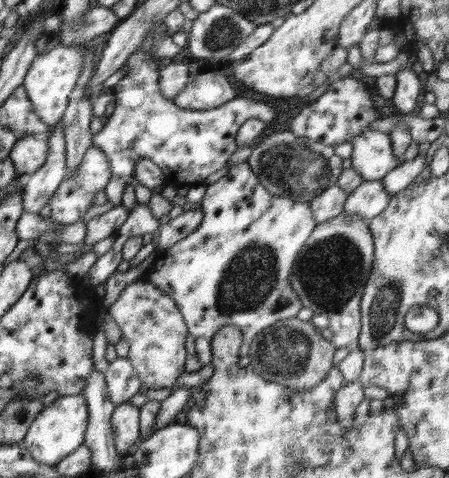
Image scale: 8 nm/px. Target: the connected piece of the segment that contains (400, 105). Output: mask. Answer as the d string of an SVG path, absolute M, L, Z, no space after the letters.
M411 67L396 73L398 86L396 86L392 102L402 115L411 113L416 108L416 100L420 96L422 83L425 81L424 77L424 75L414 73Z

